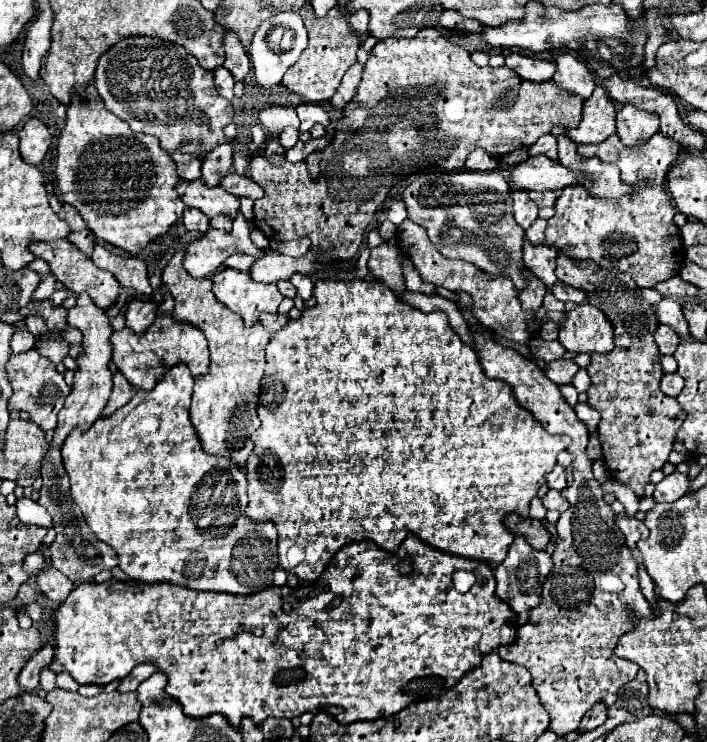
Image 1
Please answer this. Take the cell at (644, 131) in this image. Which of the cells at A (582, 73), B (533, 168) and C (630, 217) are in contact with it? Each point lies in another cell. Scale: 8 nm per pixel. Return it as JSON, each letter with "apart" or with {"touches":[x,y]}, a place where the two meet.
{"A":"apart","B":"apart","C":"apart"}

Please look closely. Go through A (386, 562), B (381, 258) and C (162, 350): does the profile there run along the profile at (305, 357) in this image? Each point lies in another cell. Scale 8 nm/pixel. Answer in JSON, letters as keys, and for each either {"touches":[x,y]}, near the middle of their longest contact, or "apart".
{"A":{"touches":[396,551]},"B":{"touches":[385,285]},"C":"apart"}

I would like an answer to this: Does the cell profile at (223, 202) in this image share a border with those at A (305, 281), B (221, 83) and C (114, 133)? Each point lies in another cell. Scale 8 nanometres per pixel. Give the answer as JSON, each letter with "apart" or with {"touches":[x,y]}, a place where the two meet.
{"A":"apart","B":"apart","C":{"touches":[178,193]}}

